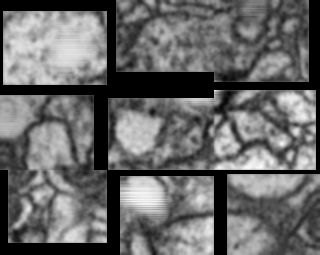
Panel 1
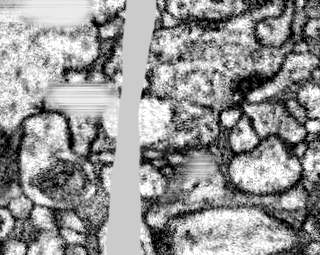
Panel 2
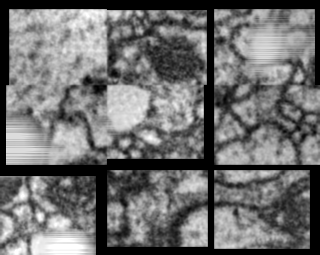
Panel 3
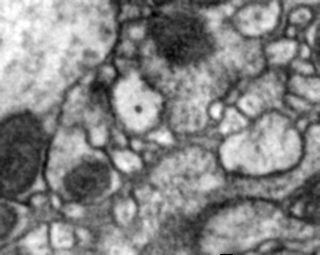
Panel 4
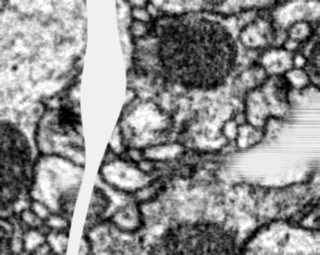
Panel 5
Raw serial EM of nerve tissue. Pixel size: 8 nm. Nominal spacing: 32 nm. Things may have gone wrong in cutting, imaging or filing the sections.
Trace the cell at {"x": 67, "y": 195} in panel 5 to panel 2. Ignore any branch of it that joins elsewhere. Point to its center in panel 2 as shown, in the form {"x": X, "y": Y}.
{"x": 53, "y": 178}

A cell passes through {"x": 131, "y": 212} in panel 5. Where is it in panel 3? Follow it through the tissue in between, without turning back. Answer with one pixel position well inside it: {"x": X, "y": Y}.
{"x": 114, "y": 211}

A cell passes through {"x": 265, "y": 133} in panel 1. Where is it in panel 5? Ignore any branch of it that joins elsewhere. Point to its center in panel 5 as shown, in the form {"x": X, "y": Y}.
{"x": 271, "y": 100}

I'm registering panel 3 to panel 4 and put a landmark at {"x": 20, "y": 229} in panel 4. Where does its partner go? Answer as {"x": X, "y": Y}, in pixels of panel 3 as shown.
{"x": 1, "y": 239}

